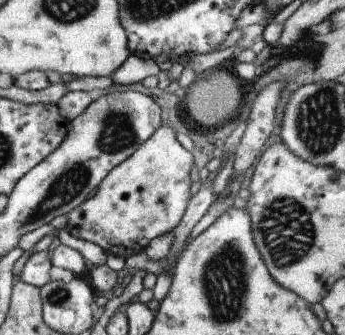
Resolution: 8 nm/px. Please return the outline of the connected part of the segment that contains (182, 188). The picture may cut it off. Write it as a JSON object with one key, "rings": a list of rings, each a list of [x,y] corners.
{"rings":[[[158,126],[128,159],[100,181],[92,197],[66,214],[66,231],[124,260],[143,252],[155,237],[172,232],[178,225],[191,198],[188,175],[192,164],[192,154],[178,143],[173,129]]]}

